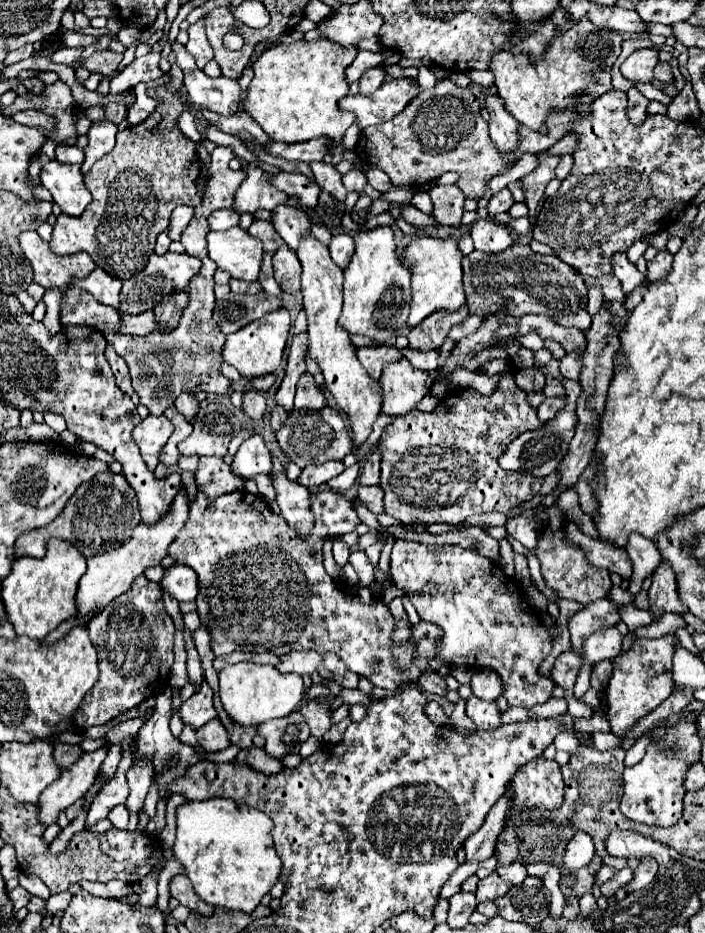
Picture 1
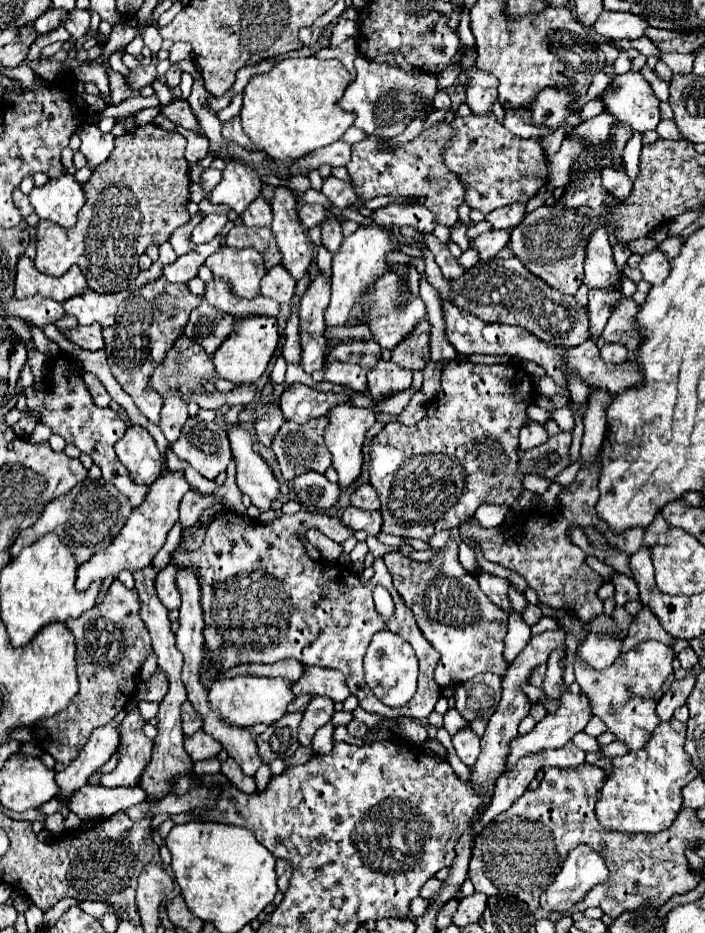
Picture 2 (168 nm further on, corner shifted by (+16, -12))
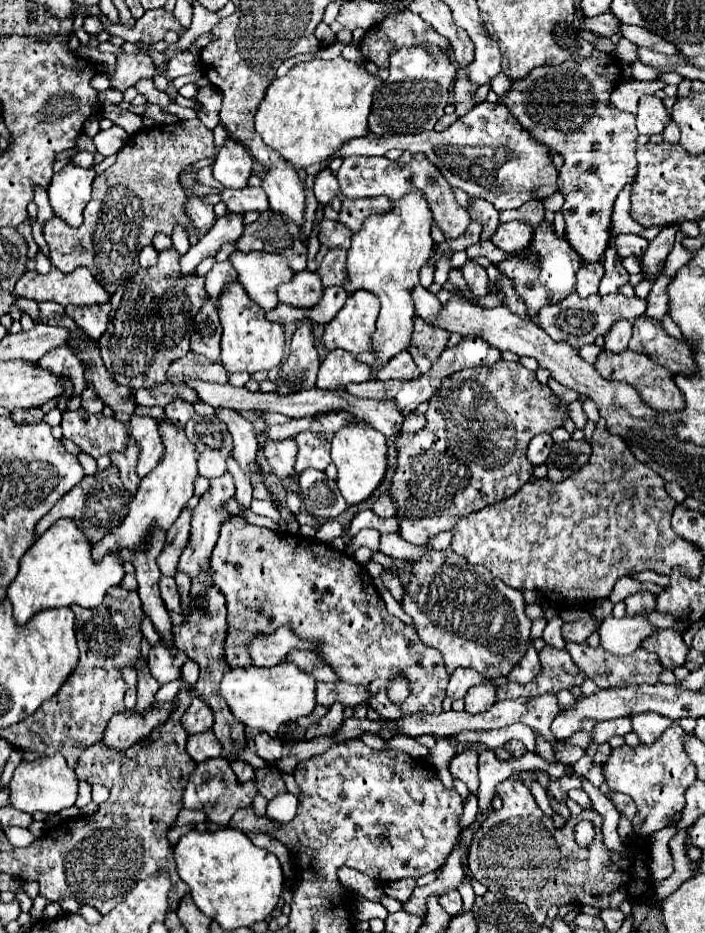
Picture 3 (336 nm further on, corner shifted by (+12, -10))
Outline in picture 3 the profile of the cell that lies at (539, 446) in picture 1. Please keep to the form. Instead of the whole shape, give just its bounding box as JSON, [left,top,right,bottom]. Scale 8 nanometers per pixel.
[546,441,592,481]

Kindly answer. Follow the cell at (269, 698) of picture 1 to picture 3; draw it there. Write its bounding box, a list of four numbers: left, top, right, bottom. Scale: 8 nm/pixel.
[220,661,316,737]

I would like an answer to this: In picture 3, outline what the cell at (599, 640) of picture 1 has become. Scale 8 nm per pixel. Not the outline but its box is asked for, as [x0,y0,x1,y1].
[600,615,658,655]

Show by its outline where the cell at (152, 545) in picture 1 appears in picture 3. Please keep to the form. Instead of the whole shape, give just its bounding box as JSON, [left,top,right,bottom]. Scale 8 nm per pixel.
[94,419,198,559]

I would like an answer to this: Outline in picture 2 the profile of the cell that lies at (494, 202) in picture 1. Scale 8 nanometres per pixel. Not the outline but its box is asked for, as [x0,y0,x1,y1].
[486,203,524,229]

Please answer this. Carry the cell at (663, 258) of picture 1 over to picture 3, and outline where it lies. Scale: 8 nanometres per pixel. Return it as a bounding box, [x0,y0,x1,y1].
[644,225,678,275]

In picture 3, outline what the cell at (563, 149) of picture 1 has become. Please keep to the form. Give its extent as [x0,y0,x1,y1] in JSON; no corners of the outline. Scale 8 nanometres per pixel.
[612,81,664,113]

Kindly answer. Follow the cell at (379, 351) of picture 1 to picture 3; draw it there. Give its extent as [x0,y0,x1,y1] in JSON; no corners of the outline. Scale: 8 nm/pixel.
[318,349,370,389]

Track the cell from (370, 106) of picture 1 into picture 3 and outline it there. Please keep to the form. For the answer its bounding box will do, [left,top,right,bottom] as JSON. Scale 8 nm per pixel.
[368,45,456,135]

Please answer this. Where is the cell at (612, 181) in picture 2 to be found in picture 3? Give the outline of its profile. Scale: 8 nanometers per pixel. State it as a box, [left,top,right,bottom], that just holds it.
[600,247,628,295]

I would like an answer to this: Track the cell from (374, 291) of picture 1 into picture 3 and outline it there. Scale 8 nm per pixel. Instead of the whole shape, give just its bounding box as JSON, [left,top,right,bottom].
[344,191,434,381]

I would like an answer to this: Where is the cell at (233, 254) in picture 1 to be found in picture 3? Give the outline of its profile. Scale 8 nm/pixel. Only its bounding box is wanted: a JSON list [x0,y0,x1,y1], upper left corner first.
[230,251,294,311]

